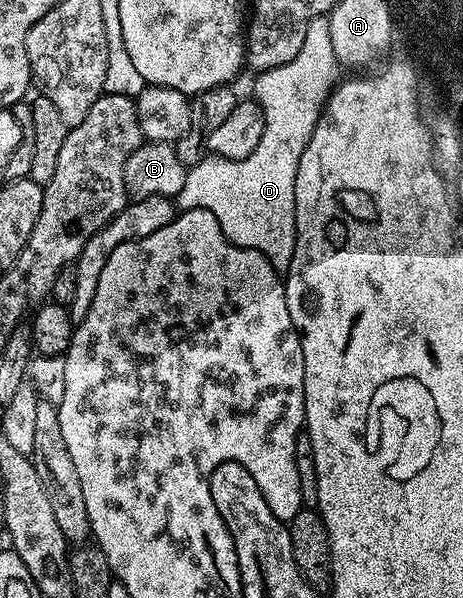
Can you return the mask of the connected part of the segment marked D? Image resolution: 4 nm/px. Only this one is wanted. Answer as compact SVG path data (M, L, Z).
M327 17L313 19L305 30L305 43L301 43L301 51L289 59L281 67L267 69L254 79L254 100L258 101L263 112L263 130L261 143L243 161L230 161L224 157L204 155L201 163L190 166L185 175L185 187L181 187L177 198L180 210L204 209L217 215L217 223L221 223L221 231L234 245L240 245L253 251L261 251L269 259L271 266L279 274L286 274L295 250L295 176L301 159L301 151L305 151L305 143L313 135L315 125L319 122L319 114L327 104L327 97L336 84L335 69L337 62L333 51L333 39L329 39Z

